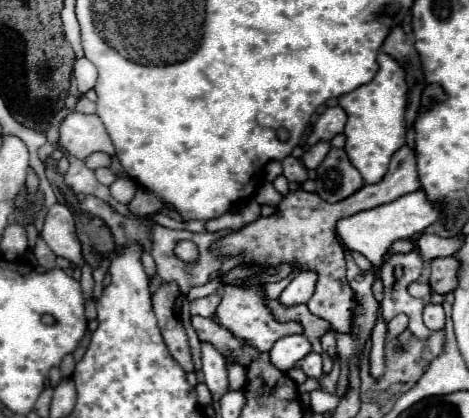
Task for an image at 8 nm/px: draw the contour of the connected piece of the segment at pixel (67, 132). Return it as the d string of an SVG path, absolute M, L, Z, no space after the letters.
M76 111L70 113L62 123L60 147L68 151L68 155L78 159L86 159L96 151L114 155L114 145L98 115L86 115Z

